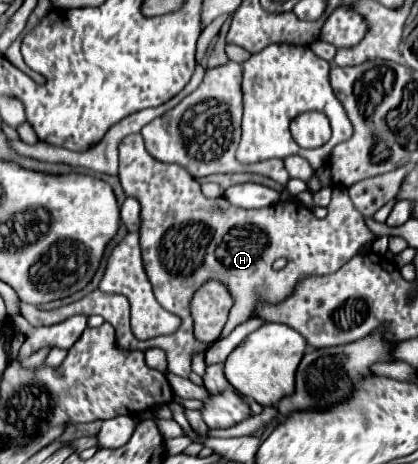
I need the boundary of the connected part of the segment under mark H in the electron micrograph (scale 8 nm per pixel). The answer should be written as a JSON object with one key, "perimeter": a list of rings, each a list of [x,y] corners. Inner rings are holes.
{"perimeter":[[[131,134],[119,144],[119,180],[125,194],[137,198],[141,204],[139,244],[143,266],[155,298],[167,312],[181,318],[181,326],[169,336],[137,340],[129,326],[129,300],[119,294],[103,294],[101,290],[93,290],[73,304],[47,312],[19,302],[19,312],[33,326],[59,324],[75,314],[99,314],[115,328],[119,346],[127,350],[147,350],[153,346],[165,350],[167,372],[181,378],[191,374],[191,356],[211,346],[193,338],[193,322],[189,314],[189,302],[195,290],[209,278],[223,278],[235,298],[231,318],[221,334],[221,338],[225,338],[235,326],[249,320],[249,314],[257,302],[255,298],[263,296],[267,302],[277,304],[293,292],[293,284],[297,284],[302,277],[337,272],[361,248],[371,246],[377,238],[365,226],[363,216],[355,210],[345,188],[337,188],[337,192],[333,192],[325,220],[317,220],[299,200],[279,200],[259,210],[237,208],[225,198],[205,198],[199,182],[187,174],[183,166],[163,164],[151,158],[143,146],[141,134]],[[281,256],[287,258],[289,264],[275,271],[271,266]]]}

